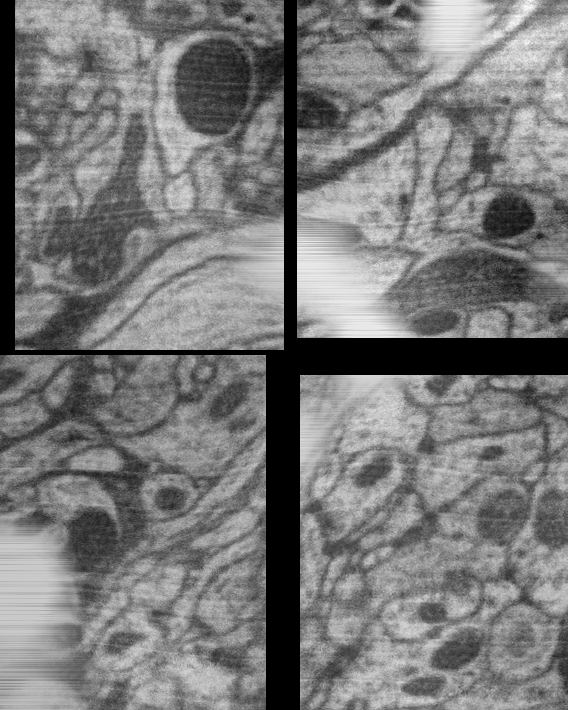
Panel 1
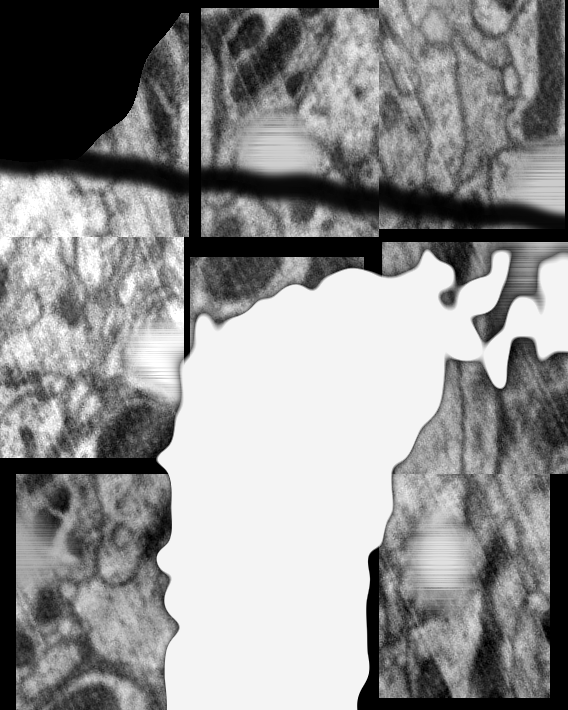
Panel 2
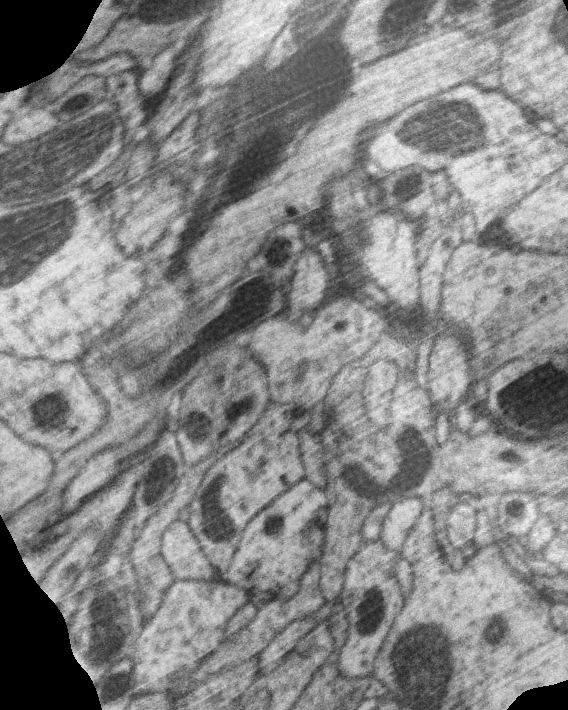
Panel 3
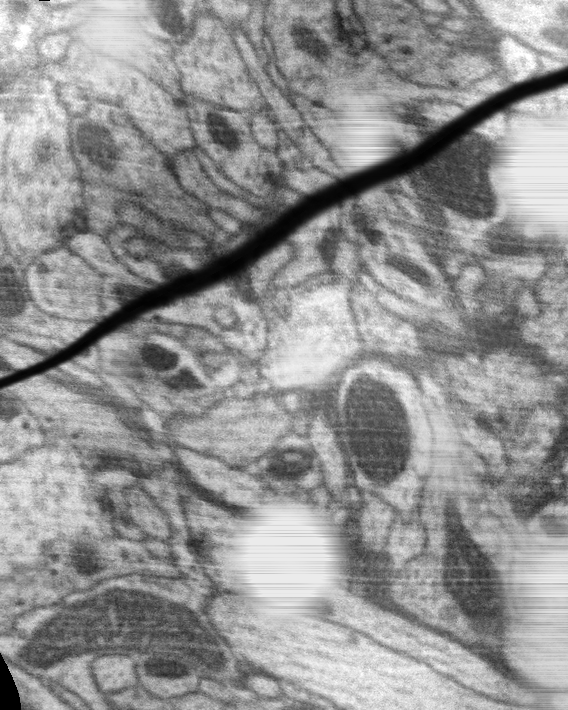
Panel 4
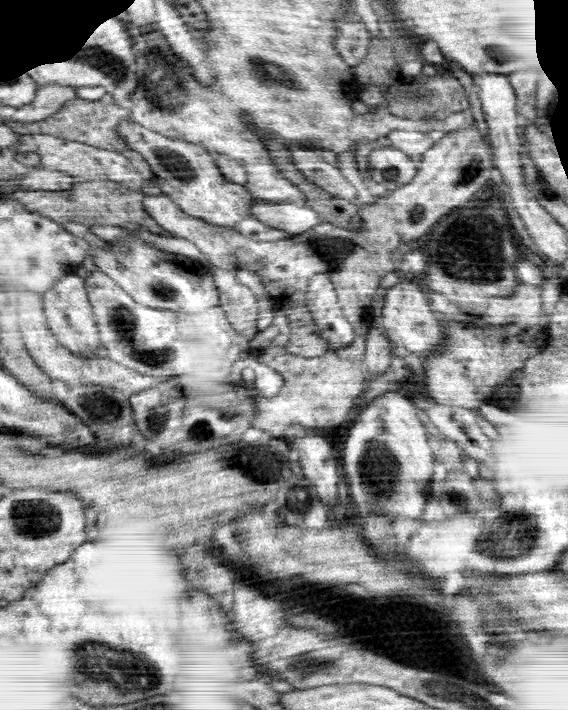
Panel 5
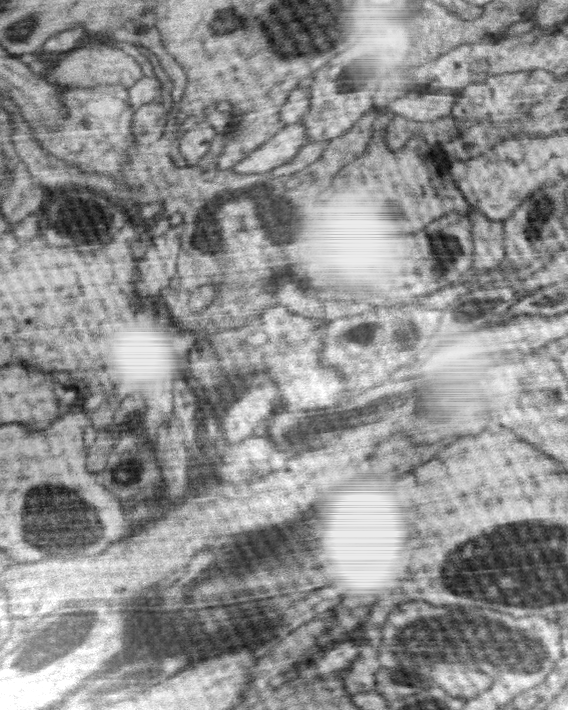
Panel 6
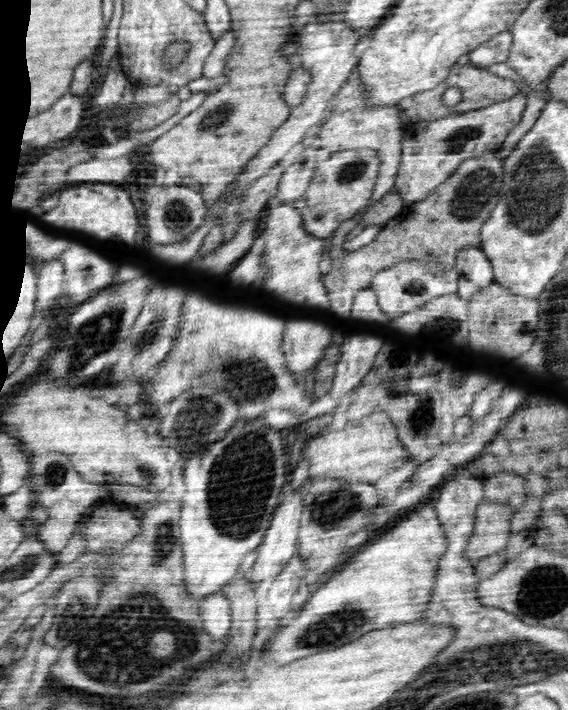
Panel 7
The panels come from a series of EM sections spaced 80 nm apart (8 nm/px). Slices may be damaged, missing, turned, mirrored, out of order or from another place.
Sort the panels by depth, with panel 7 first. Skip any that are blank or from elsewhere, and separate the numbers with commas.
7, 1, 4, 2, 5, 3, 6

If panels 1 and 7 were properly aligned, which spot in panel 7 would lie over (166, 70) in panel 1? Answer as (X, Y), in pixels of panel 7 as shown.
(198, 478)

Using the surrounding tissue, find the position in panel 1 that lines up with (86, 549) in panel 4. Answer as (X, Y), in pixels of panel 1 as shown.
(506, 206)

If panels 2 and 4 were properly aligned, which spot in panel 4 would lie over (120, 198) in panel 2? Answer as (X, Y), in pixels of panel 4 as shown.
(54, 416)

